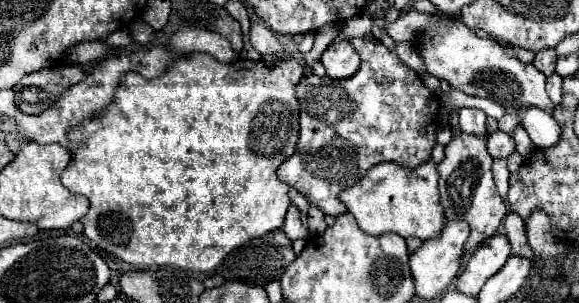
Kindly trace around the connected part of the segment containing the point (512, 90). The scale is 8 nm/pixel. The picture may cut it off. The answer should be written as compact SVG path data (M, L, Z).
M454 18L450 24L436 24L428 28L416 38L416 42L418 52L426 62L426 70L432 76L446 80L450 86L462 90L468 96L488 98L506 108L506 114L498 120L498 128L502 132L512 134L516 126L520 126L518 112L528 106L536 106L548 114L554 112L554 104L544 88L544 72L540 72L534 64L520 62L510 48L502 48L494 40L478 38L474 30L462 24L458 18Z

